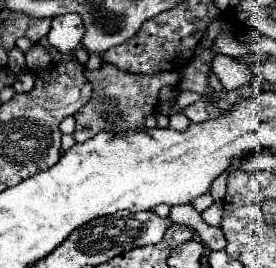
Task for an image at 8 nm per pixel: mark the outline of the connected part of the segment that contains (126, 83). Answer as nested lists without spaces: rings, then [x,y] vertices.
[[[103,63],[95,71],[85,69],[85,77],[93,83],[91,103],[75,113],[75,141],[83,143],[97,133],[111,131],[111,133],[127,133],[127,131],[141,131],[145,129],[145,117],[153,115],[159,103],[159,91],[165,85],[177,85],[179,75],[173,71],[155,73],[155,75],[133,75],[125,71],[117,71],[111,63]]]

